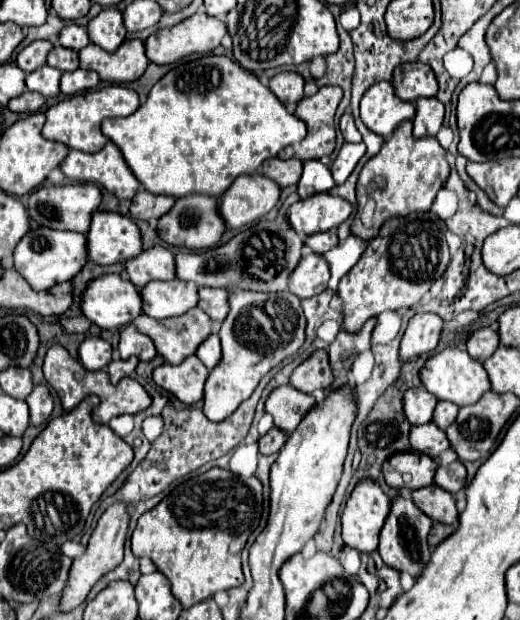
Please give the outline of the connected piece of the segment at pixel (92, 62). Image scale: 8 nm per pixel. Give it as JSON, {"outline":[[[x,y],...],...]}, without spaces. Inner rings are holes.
{"outline":[[[126,39],[114,53],[90,43],[80,51],[80,67],[96,71],[102,81],[130,83],[142,77],[148,67],[148,59],[140,39]]]}

